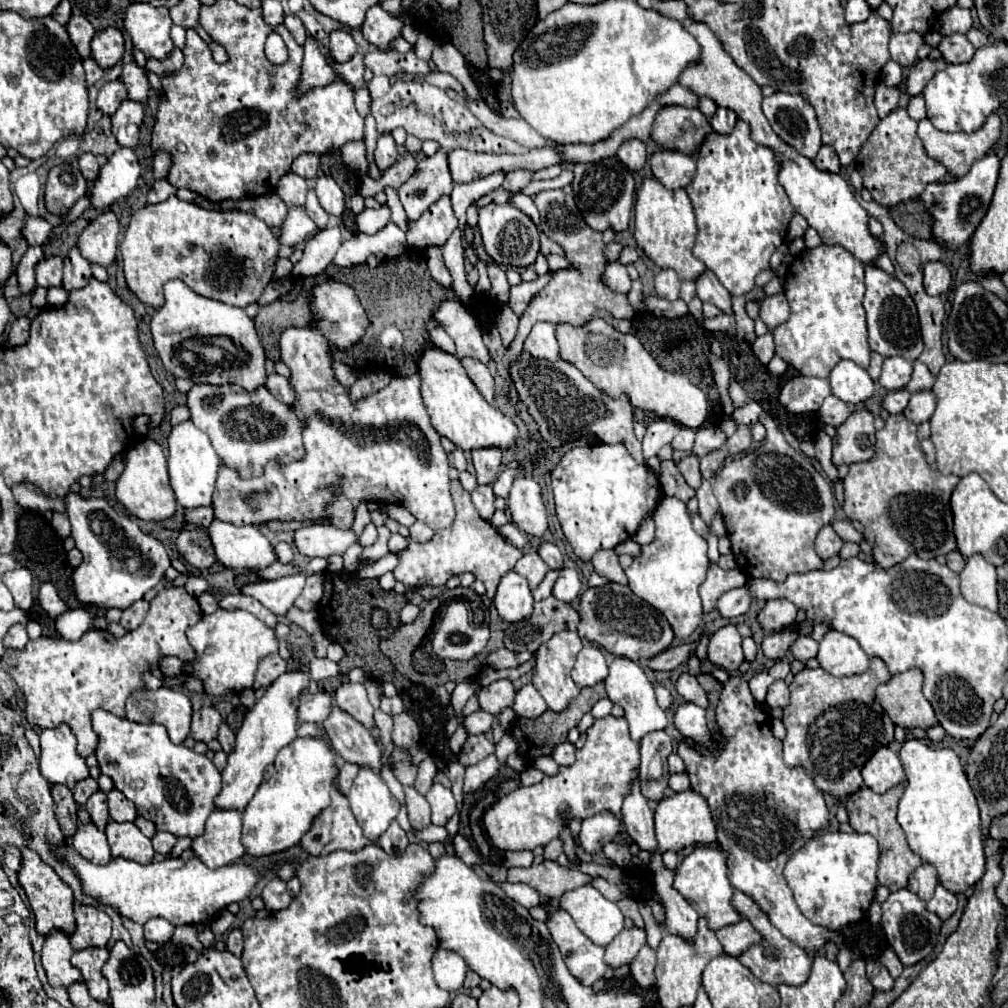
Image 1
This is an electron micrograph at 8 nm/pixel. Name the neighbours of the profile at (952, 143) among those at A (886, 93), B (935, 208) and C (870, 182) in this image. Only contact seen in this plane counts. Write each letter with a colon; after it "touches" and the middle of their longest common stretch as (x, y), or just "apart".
A: apart
B: touches (969, 168)
C: touches (927, 152)

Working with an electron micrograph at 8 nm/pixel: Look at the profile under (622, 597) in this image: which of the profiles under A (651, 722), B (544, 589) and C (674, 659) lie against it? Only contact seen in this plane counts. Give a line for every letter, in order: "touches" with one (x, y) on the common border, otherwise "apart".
A: touches (630, 659)
B: apart
C: touches (659, 652)

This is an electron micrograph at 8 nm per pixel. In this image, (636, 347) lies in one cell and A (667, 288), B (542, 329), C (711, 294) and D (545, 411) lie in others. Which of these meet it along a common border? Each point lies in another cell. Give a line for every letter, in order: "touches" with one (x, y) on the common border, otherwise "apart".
A: apart
B: touches (557, 342)
C: apart
D: touches (595, 385)

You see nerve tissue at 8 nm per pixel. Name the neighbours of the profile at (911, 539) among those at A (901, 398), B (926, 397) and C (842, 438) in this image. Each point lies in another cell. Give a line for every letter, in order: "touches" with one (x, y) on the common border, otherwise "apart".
A: touches (894, 414)
B: touches (909, 419)
C: touches (873, 456)

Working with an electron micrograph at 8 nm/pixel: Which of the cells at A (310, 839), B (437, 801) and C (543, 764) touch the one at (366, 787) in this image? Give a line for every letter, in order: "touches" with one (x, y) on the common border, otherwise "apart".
A: touches (357, 820)
B: apart
C: apart

